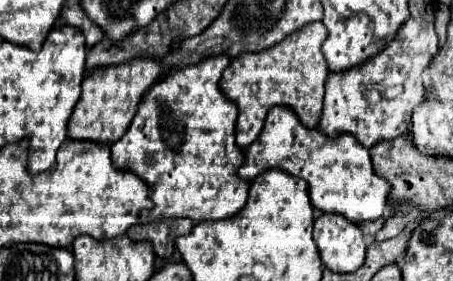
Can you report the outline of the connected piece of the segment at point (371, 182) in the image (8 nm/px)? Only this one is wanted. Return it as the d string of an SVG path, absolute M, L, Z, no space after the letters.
M289 106L269 110L261 134L245 148L245 164L237 172L241 178L253 180L267 168L279 168L307 180L309 198L315 208L341 214L351 222L383 218L391 208L387 206L389 186L375 174L369 150L363 148L355 136L339 134L331 138L319 128L305 128Z

